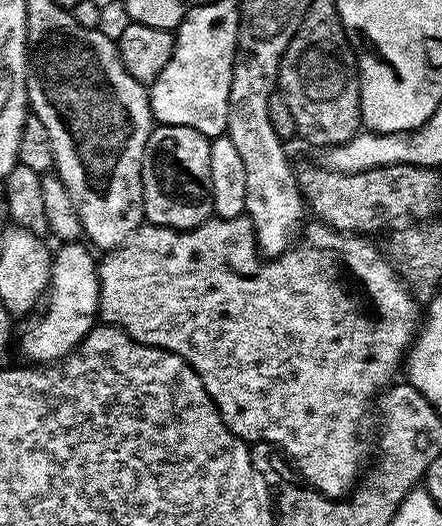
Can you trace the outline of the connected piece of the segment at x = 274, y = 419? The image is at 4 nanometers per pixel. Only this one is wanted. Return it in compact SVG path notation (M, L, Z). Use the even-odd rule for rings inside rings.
M248 215L236 216L233 220L211 218L207 223L200 224L189 232L177 232L173 228L160 228L157 224L142 223L137 231L129 235L127 242L123 242L118 248L108 249L102 255L105 257L100 257L97 265L99 282L97 306L100 319L104 323L121 328L131 339L137 340L140 344L162 348L183 357L199 374L207 394L213 399L213 405L216 406L225 425L240 440L271 444L274 449L282 453L285 451L284 455L295 465L300 479L306 485L312 486L316 492L322 492L331 500L339 500L352 493L363 472L361 459L365 456L365 448L361 445L360 434L357 433L361 428L361 419L364 418L368 408L370 411L378 393L394 383L393 375L396 374L397 367L399 369L402 367L410 345L418 334L419 312L417 316L418 305L410 289L403 283L396 267L382 249L380 252L369 241L372 239L361 234L336 232L328 224L312 223L304 225L303 235L296 241L295 246L289 247L282 256L266 260L257 247L257 234Z

